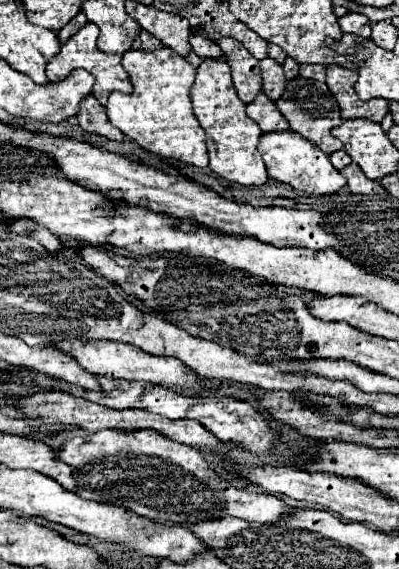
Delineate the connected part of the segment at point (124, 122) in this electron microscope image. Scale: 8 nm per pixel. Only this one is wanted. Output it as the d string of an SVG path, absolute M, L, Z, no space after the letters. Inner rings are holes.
M158 47L154 51L128 49L122 55L122 65L130 75L134 91L130 95L120 91L110 93L106 113L112 125L154 155L176 159L194 167L206 167L208 153L204 129L194 117L188 97L188 91L194 85L196 69L168 47Z

